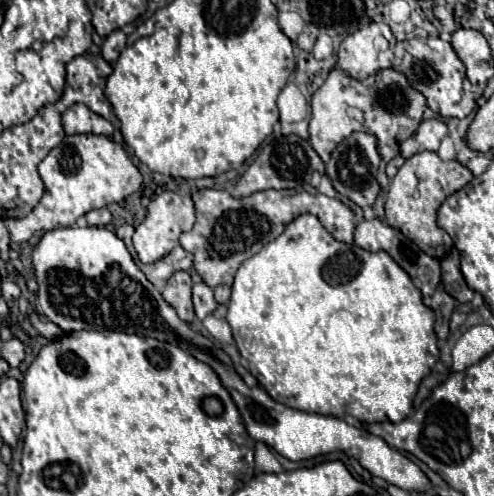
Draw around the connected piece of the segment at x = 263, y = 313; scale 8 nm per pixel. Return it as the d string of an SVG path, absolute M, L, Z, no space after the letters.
M309 213L293 219L287 225L287 229L283 231L283 235L279 235L275 241L267 243L257 255L253 255L241 263L241 267L235 275L235 283L233 283L231 303L229 303L229 311L227 311L227 323L233 329L239 353L249 361L251 375L271 395L271 399L275 399L277 403L283 403L287 407L301 409L301 411L323 413L323 415L333 415L333 417L351 415L367 425L383 423L383 421L391 421L391 423L403 421L411 411L413 397L417 393L421 379L425 375L429 375L429 371L433 369L433 365L439 359L437 339L435 339L435 331L433 331L435 315L431 315L431 309L423 305L421 291L411 283L409 275L385 251L369 253L369 251L363 251L357 247L357 257L355 257L353 245L335 241L333 235L321 225L321 221Z

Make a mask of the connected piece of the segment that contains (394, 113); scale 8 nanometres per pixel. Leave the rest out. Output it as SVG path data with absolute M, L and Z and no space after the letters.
M335 69L329 73L329 79L313 93L311 97L311 121L309 121L309 141L313 149L319 153L323 163L329 163L333 149L347 139L353 131L371 133L377 139L377 151L381 155L381 165L377 173L377 181L381 185L381 193L385 195L389 187L389 179L385 175L385 165L399 155L399 145L415 133L421 123L425 111L423 95L415 91L403 75L395 69L381 71L373 75L373 79L357 81L343 71Z

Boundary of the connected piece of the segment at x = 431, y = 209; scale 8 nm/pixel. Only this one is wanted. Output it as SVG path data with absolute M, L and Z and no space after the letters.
M433 151L417 153L403 163L399 173L391 181L385 201L385 219L393 229L415 241L421 251L427 251L427 255L435 259L443 259L451 251L453 239L437 225L437 209L451 193L465 187L471 179L471 171L459 161L441 161L439 155Z

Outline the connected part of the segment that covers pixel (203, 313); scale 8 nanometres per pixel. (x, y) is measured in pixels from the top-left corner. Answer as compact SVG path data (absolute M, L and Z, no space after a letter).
M203 281L193 285L193 305L195 305L195 313L199 319L205 319L217 307L217 301L213 297L213 289L207 287Z

